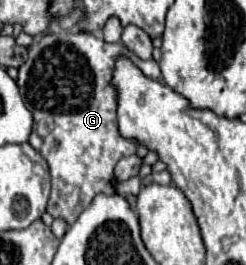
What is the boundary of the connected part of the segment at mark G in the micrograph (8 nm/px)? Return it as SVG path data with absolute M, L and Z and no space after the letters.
M62 31L46 33L40 39L36 39L28 47L28 61L18 69L16 83L20 87L20 95L24 97L26 107L34 115L30 145L48 161L52 177L52 193L46 211L52 217L62 217L64 221L68 221L68 225L72 225L78 219L78 215L90 205L90 201L98 193L114 193L114 165L118 163L118 159L136 153L136 143L124 139L118 133L116 125L116 93L114 87L110 85L110 77L114 61L120 55L130 57L148 77L154 79L160 77L160 67L154 59L142 61L134 57L134 53L130 53L126 47L106 43L90 33L62 33Z

